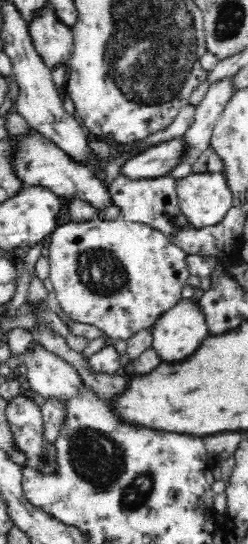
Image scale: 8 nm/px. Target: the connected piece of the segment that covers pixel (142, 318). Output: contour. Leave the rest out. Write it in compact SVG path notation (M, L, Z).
M123 218L114 221L92 219L85 222L75 222L71 220L64 225L58 226L51 233L51 242L48 250L50 266L49 278L53 285L52 288L54 288L55 296L61 308L65 311L65 314L77 322L99 327L99 330L103 332L105 337L119 338L119 340L127 340L138 330L151 328L160 314L169 310L169 307L172 307L181 299L181 289L185 285L185 282L189 280L189 276L191 276L189 269L187 269L187 261L185 261L189 254L187 254L187 251L185 251L183 247L177 245L177 243L173 243L163 231L157 230L155 227L141 222L125 221Z

